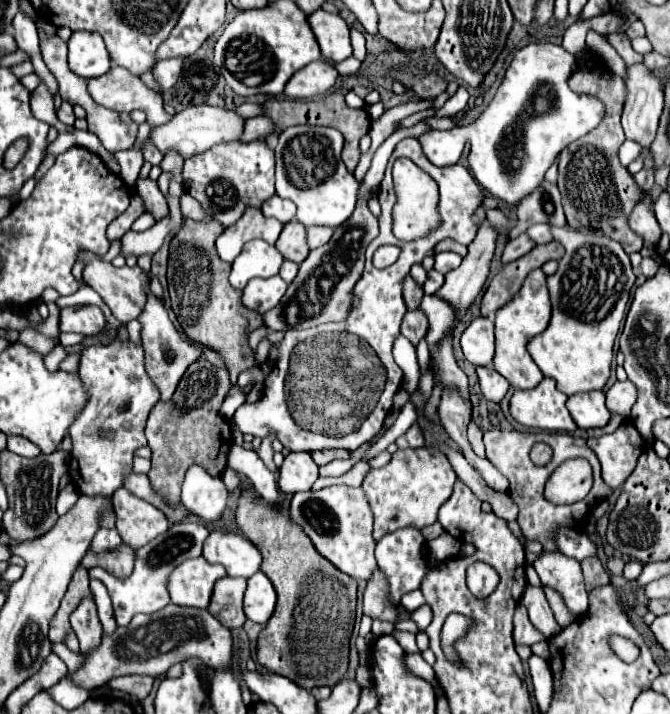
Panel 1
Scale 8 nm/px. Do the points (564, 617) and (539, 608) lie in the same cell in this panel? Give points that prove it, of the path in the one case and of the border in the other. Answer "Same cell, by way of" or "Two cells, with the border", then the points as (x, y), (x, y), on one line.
Two cells, with the border (543, 588), (547, 601), (549, 602), (551, 609), (553, 610), (555, 619), (562, 628)

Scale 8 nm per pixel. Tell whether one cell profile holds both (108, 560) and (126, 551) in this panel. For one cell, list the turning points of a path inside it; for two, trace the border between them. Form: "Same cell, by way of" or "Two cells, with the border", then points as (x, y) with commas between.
Same cell, by way of (118, 562)

